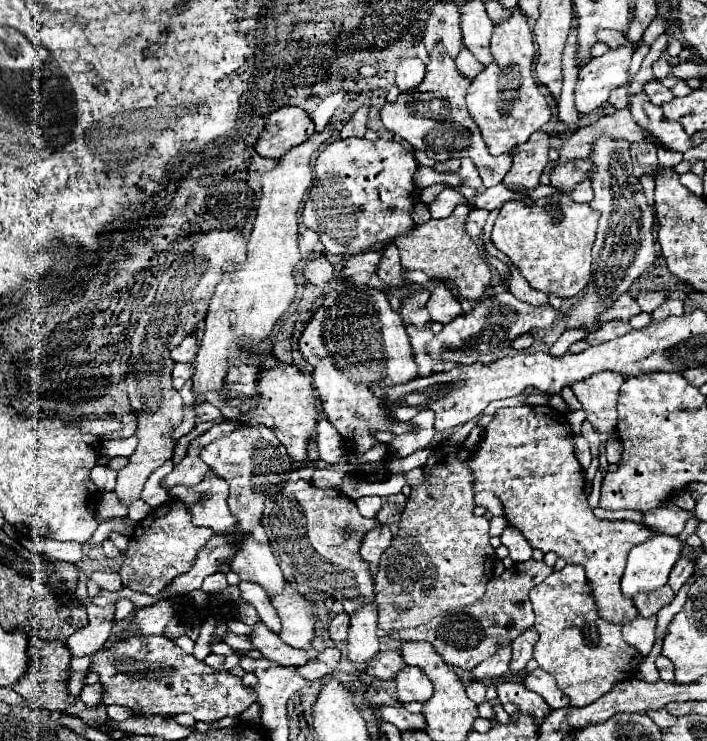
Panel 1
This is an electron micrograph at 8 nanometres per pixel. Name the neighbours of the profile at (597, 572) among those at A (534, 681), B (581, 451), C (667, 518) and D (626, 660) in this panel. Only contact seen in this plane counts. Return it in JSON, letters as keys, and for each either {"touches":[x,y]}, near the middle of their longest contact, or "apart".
{"A":"apart","B":{"touches":[575,456]},"C":{"touches":[649,527]},"D":{"touches":[594,597]}}

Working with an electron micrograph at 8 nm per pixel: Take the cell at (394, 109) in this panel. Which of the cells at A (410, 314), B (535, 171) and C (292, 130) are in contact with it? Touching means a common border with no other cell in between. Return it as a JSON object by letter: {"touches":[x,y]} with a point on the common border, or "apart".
{"A":"apart","B":{"touches":[509,170]},"C":"apart"}

